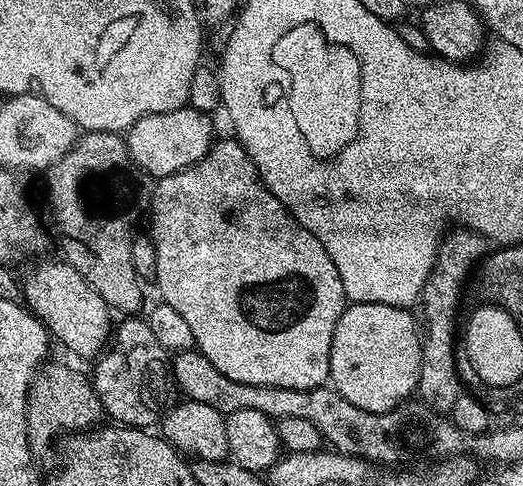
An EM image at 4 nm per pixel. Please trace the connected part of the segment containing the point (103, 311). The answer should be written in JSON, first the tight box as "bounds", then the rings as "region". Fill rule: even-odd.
{"bounds":[22,259,114,362],"region":[[[63,259],[44,262],[30,269],[24,278],[22,276],[22,296],[47,328],[49,337],[55,343],[57,340],[66,351],[92,362],[109,347],[114,319],[108,303],[97,294],[94,286],[90,286],[90,282],[86,282],[86,278],[82,278],[82,274],[78,274],[78,270],[74,270],[74,266]]]}

